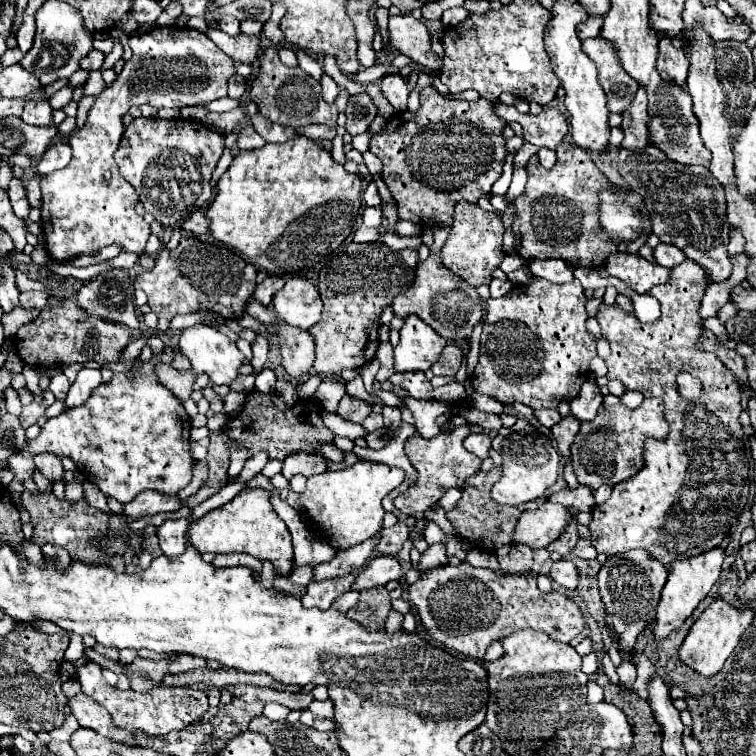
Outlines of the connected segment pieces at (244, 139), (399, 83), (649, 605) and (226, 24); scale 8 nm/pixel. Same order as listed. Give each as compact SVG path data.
M251 123L245 129L241 129L237 135L237 149L257 149L263 145L265 145L265 139L253 129Z
M387 75L381 81L381 91L387 97L387 101L393 105L395 111L405 111L407 109L407 99L409 99L409 87L401 75Z
M641 549L627 551L627 555L621 557L609 557L605 565L599 571L599 591L601 599L605 603L605 611L611 617L611 623L617 631L619 643L623 651L633 651L635 637L653 623L655 619L655 607L661 597L661 589L665 585L669 571L655 559L649 559L649 555Z
M221 17L217 27L223 33L227 33L227 35L237 35L239 33L239 19L235 19L235 17Z

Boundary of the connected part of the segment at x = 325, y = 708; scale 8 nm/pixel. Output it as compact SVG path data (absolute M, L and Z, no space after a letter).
M313 699L311 703L309 703L309 711L315 715L315 717L319 717L319 719L323 719L323 717L329 717L329 719L333 719L333 703L327 699L327 701L317 701L317 699Z

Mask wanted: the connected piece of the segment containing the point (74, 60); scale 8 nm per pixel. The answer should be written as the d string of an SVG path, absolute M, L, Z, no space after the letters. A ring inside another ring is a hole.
M47 1L37 11L37 35L31 51L23 57L23 69L35 73L35 77L43 83L55 83L59 79L67 79L79 69L81 57L85 57L93 49L93 33L83 27L83 17L63 1Z

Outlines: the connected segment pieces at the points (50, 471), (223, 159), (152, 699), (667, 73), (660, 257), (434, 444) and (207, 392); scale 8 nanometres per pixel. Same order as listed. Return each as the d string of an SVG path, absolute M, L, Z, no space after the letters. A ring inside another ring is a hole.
M39 453L35 457L35 467L49 479L49 481L59 481L63 479L63 465L61 465L61 459L57 455L51 455L51 453Z
M225 148L222 153L222 156L220 157L219 161L217 162L217 167L216 167L216 169L213 173L213 177L211 179L212 189L217 189L217 181L218 181L219 177L228 169L233 158L234 158L234 155L232 154L232 150Z
M91 661L81 667L77 675L83 693L101 703L111 713L117 727L127 731L143 731L147 737L161 737L169 731L181 731L187 725L195 723L209 709L207 695L191 687L153 687L147 693L135 693L131 689L121 691L117 687L109 687L107 683L99 683L99 667Z
M659 39L659 59L657 71L665 79L673 79L677 85L685 87L685 79L689 73L689 59L685 57L683 49L677 47L671 39Z
M659 243L659 245L653 249L653 259L655 259L659 265L671 269L671 267L683 263L683 261L685 261L685 255L683 255L683 251L679 251L677 247Z
M459 425L453 431L441 431L431 439L421 437L419 433L415 433L413 437L409 437L405 441L405 455L409 457L411 465L417 471L417 481L409 487L407 493L399 495L393 499L393 505L405 513L405 515L415 515L415 513L425 513L427 509L431 509L447 489L457 487L461 489L465 485L465 479L475 475L481 467L481 459L471 455L469 451L465 451L463 447L463 439L471 433L469 425Z
M207 385L207 387L203 387L203 397L209 401L209 405L211 405L211 409L213 409L213 413L221 413L223 411L223 399Z

